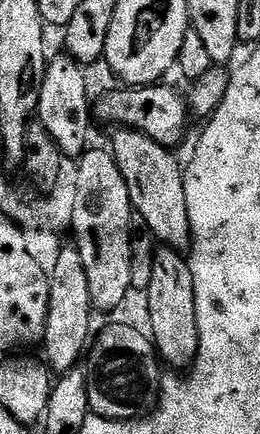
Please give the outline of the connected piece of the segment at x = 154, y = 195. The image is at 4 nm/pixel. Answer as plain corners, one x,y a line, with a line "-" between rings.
116,128
111,131
110,153
126,180
126,192
130,192
133,211
139,221
147,226
153,239
171,249
184,250
191,243
188,209
186,208
183,173
167,147
150,140
137,130

